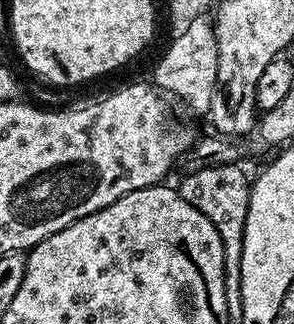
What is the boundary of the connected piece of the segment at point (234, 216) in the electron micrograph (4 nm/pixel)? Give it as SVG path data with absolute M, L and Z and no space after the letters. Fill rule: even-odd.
M230 162L220 166L206 166L200 170L184 173L184 178L177 182L179 194L197 208L217 228L221 244L225 248L225 288L227 289L228 307L241 306L239 285L241 284L241 248L245 236L245 216L249 212L251 182L243 175L242 165Z

